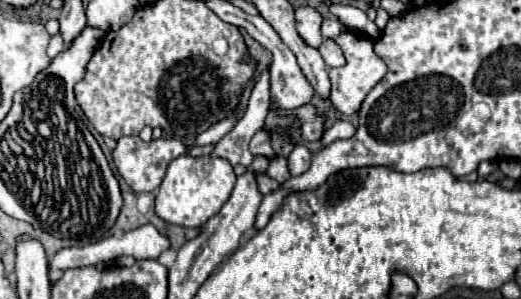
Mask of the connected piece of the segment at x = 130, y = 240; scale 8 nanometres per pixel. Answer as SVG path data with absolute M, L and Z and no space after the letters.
M145 224L145 226L141 226L137 230L131 230L131 232L116 230L110 236L95 242L95 244L63 248L53 256L53 260L49 260L49 264L53 268L59 268L59 270L69 270L69 268L79 268L79 266L95 266L95 264L105 262L105 260L115 260L117 256L123 256L123 254L129 254L129 256L133 256L137 260L141 260L141 258L157 258L167 248L169 248L167 236L163 236L155 226Z

